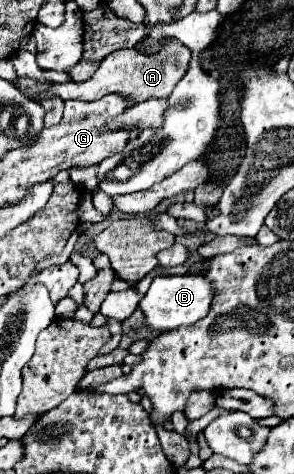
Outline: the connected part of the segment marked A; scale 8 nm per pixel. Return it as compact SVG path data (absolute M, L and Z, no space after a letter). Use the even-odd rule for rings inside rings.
M173 44L169 54L155 54L155 56L147 56L147 54L139 54L133 48L131 50L117 50L113 54L109 54L103 62L101 68L85 82L77 84L77 82L65 82L65 84L49 84L49 88L45 92L41 92L37 98L45 98L45 96L61 96L61 100L81 100L81 102L95 102L101 100L101 96L109 94L109 92L117 92L121 96L125 96L129 102L137 104L141 100L149 100L149 98L167 98L171 94L171 90L175 88L175 84L185 76L189 60L191 60L191 50L181 44L181 66L173 66L173 56L177 56L179 50L173 52Z

